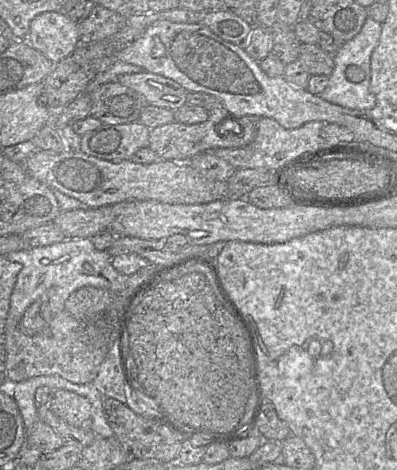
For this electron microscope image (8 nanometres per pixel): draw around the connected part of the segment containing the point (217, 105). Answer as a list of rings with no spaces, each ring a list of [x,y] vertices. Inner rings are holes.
[[[204,93],[204,107],[208,111],[208,119],[201,123],[184,124],[173,121],[168,124],[160,125],[150,129],[148,147],[152,149],[158,156],[165,160],[176,162],[188,162],[196,155],[205,153],[207,150],[215,148],[241,148],[250,144],[258,130],[259,116],[245,115],[241,117],[233,117],[222,103],[213,95]],[[226,118],[233,118],[242,128],[240,135],[229,135],[230,129],[225,129],[222,135],[219,132],[219,124]]]

